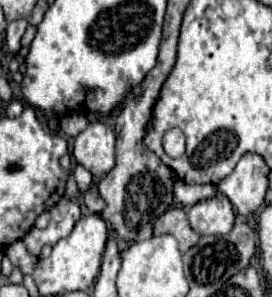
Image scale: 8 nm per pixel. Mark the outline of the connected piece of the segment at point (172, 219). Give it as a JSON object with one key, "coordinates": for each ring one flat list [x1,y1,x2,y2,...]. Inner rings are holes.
{"coordinates":[[177,207,167,209,165,215,161,215,155,221,155,235,165,235,165,233,173,235,179,241,181,253,187,253,199,241,199,235,191,229,187,215,183,213,183,209,177,209]]}

